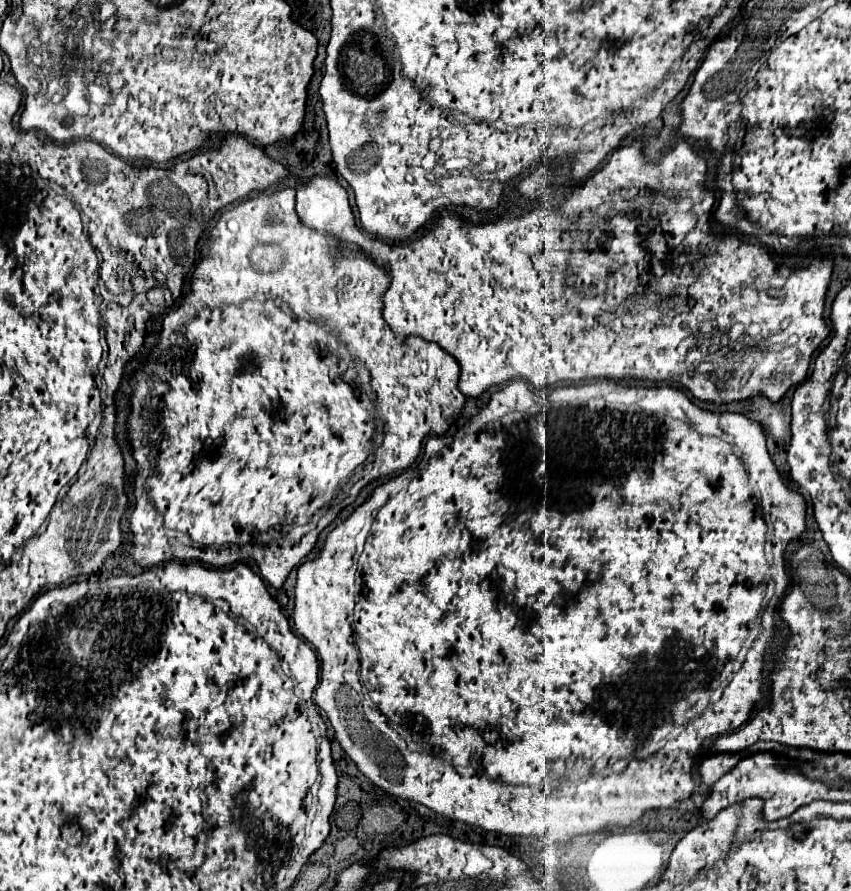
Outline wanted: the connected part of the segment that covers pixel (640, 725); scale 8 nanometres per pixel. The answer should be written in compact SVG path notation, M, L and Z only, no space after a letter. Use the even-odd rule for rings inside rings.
M511 381L507 387L503 387L491 397L489 405L483 411L473 415L451 437L437 437L437 445L429 441L425 453L431 455L424 456L421 469L417 465L417 472L412 469L409 471L411 473L403 472L377 485L371 491L371 495L327 535L321 551L313 559L301 563L297 569L293 609L295 629L303 635L305 641L311 643L311 647L315 649L315 653L319 653L321 659L321 679L315 691L315 703L321 711L325 711L331 727L335 729L335 737L339 739L343 751L355 761L357 769L387 793L417 801L449 819L477 825L483 831L539 838L540 849L543 849L544 853L545 847L549 843L553 845L553 841L565 842L571 837L591 835L607 825L627 827L639 821L645 815L645 811L669 809L675 803L681 803L691 797L693 764L696 763L696 757L669 757L691 755L693 751L697 751L697 747L701 747L701 741L735 731L749 719L751 709L759 701L763 701L763 655L779 639L775 611L785 594L785 589L791 583L785 571L785 549L807 527L807 503L797 491L791 491L783 483L767 451L765 429L759 423L749 421L749 418L741 413L699 409L684 392L671 384L651 383L649 387L643 387L623 383L623 397L621 385L615 389L619 389L619 401L611 401L607 397L593 397L581 403L565 403L555 411L547 395L535 391L525 381ZM623 401L639 401L639 409L635 409L635 405L623 405ZM724 431L732 435L733 442L741 449L745 465L733 453L733 447L718 436L724 434ZM687 457L697 459L697 471L679 471L671 467L695 467L695 461L685 463ZM359 553L361 557L357 573L355 557ZM659 647L667 649L659 653ZM719 675L724 679L725 693L719 701L711 703L713 686ZM361 683L373 701L369 699L369 695L363 695Z

